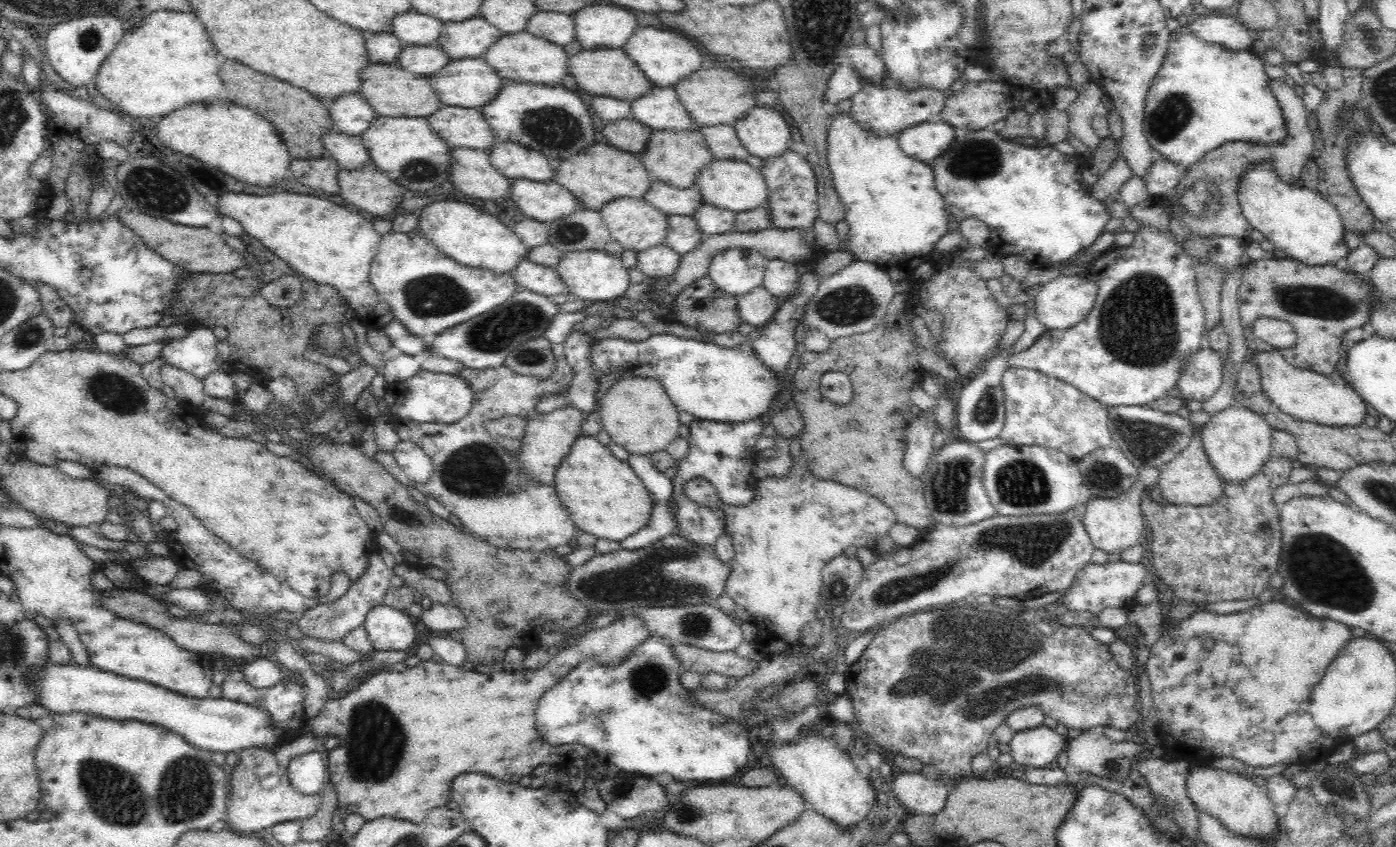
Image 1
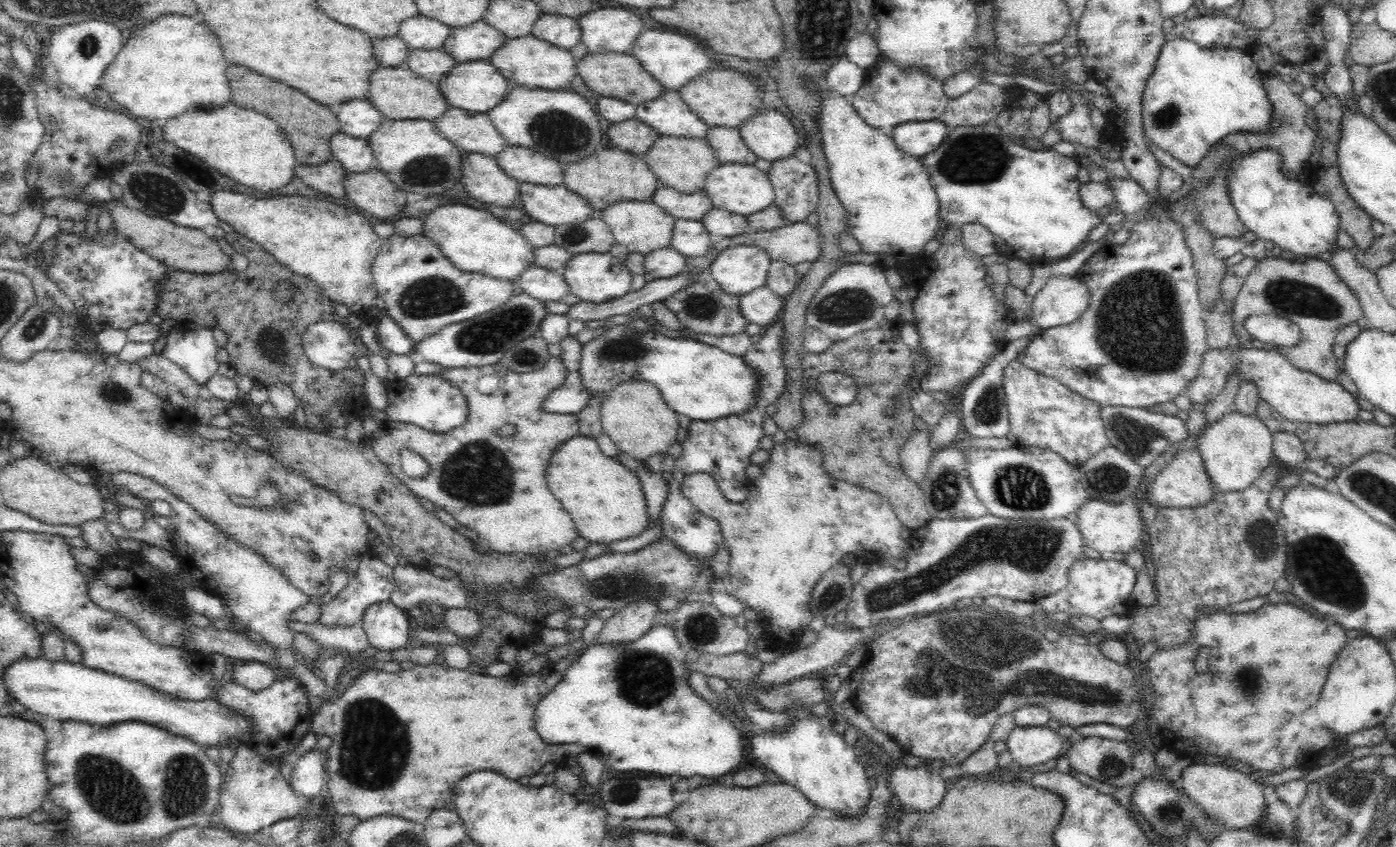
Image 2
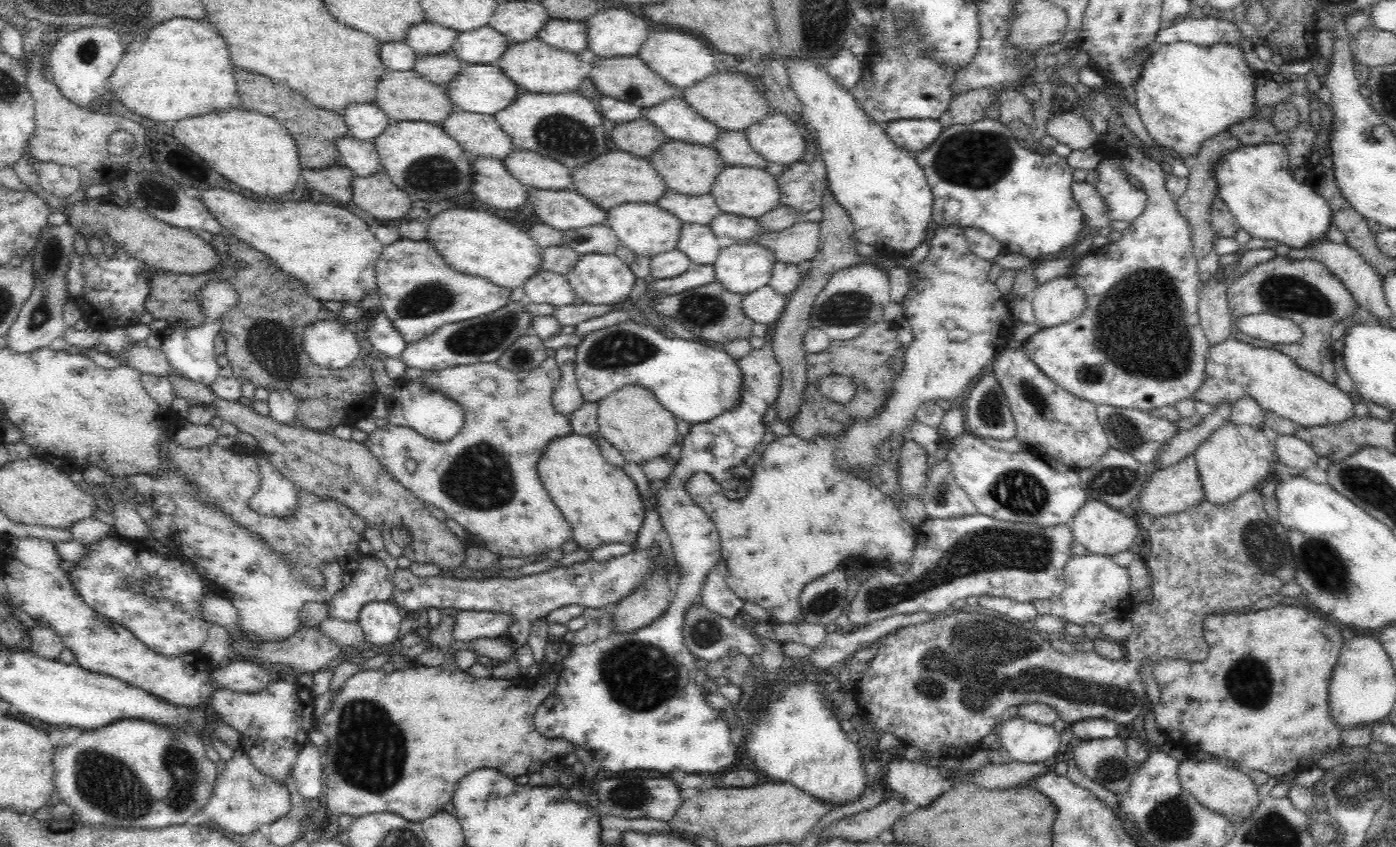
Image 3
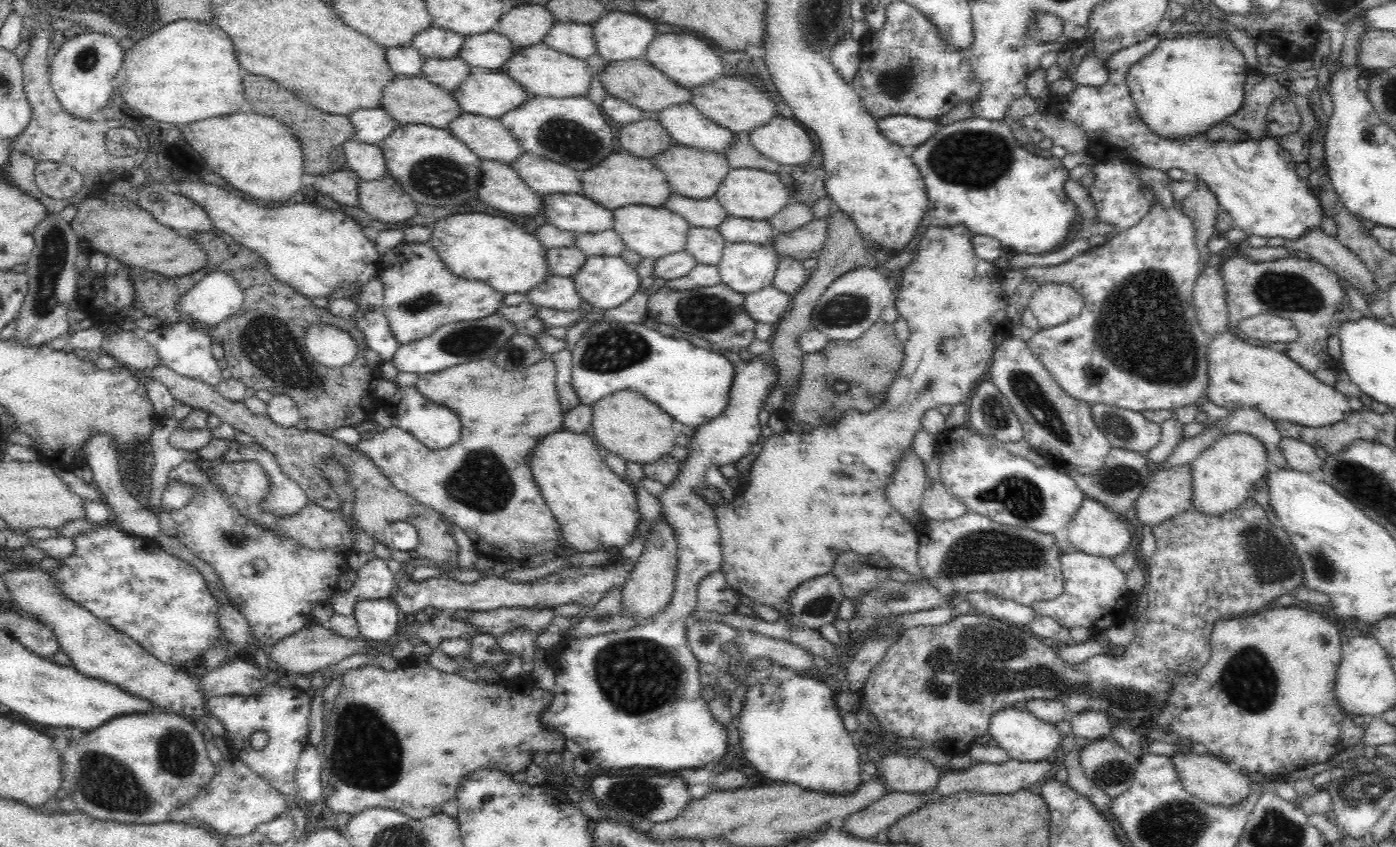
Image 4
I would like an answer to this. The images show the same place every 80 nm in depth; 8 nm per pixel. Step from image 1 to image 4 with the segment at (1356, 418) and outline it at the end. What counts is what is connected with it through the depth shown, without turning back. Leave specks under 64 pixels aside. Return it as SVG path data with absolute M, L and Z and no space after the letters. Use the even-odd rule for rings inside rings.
M1229 330L1209 338L1207 359L1210 382L1205 394L1205 400L1232 411L1240 407L1252 407L1252 409L1259 410L1260 413L1266 415L1273 422L1288 421L1311 427L1323 427L1340 422L1353 411L1346 401L1345 394L1340 393L1334 386L1323 384L1286 354L1270 349L1266 345L1247 344Z

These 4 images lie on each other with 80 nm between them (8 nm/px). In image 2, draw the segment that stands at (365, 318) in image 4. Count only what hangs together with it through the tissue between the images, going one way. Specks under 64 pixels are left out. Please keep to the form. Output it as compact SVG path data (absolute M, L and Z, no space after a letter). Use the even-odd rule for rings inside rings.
M384 315L377 320L375 341L382 348L391 354L408 355L415 346L415 343L406 336L404 330L390 318Z

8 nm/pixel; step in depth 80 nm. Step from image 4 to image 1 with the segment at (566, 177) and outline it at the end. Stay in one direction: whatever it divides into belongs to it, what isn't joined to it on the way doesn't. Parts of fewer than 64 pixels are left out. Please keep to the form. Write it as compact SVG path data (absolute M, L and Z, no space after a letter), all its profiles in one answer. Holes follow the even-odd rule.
M499 140L492 150L489 150L492 166L500 174L509 179L522 178L536 182L548 182L555 180L554 161L541 152L532 150L518 143Z

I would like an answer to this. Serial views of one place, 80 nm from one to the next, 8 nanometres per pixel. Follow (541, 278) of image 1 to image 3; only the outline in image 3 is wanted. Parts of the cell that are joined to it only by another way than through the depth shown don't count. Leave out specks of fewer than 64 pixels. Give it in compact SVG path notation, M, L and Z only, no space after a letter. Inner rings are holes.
M542 269L526 284L525 300L530 303L547 304L552 307L574 304L577 294L563 274Z

